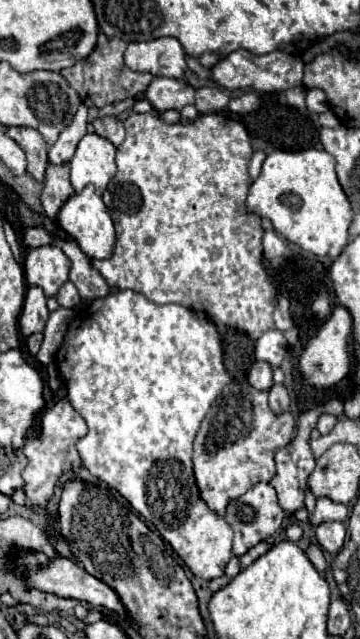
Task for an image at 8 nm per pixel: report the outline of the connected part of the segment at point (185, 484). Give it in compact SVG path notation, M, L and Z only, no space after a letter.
M117 290L105 298L97 298L89 304L87 312L79 318L75 318L65 334L65 340L57 352L57 366L63 378L67 380L67 398L71 406L85 418L89 432L77 442L77 450L81 454L81 462L89 468L91 474L95 474L99 480L107 482L111 488L115 488L127 502L145 518L151 520L153 526L159 530L159 534L171 544L171 548L177 552L177 556L185 562L185 566L203 580L213 580L225 574L225 566L231 558L231 544L233 544L233 530L231 526L211 512L207 504L201 500L195 478L193 478L193 468L191 468L191 452L193 452L193 440L195 434L201 426L201 420L205 418L207 410L215 402L215 398L221 394L221 390L231 382L225 366L223 366L223 348L221 348L221 338L219 332L215 330L213 322L209 322L205 316L193 312L191 308L185 308L181 304L155 304L147 300L143 294L133 292L133 290Z

